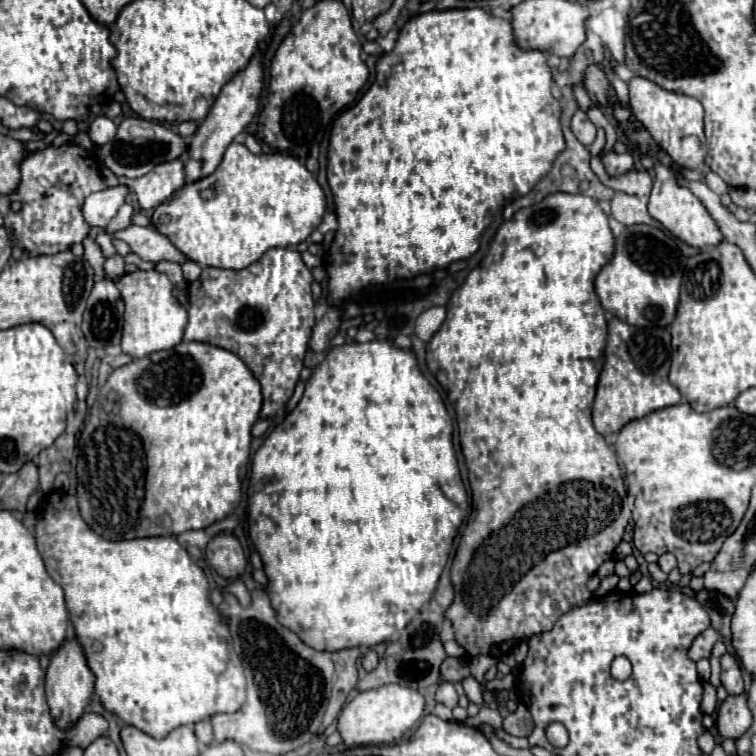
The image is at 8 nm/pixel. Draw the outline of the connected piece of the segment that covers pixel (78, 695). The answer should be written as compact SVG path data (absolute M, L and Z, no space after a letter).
M66 641L52 657L50 657L50 667L46 671L46 699L50 705L50 715L54 723L68 731L76 725L76 721L84 715L84 709L90 703L90 695L94 691L94 675L88 669L86 657L78 641Z

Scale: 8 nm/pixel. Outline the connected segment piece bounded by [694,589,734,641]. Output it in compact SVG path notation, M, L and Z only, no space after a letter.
M700 589L696 595L696 601L706 609L706 613L712 619L712 627L726 639L732 639L730 633L730 619L734 613L734 599L718 593L718 591L708 591L708 589Z

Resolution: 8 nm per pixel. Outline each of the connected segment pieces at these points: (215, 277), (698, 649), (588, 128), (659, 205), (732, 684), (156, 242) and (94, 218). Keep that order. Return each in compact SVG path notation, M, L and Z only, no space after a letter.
M268 249L256 263L234 271L206 267L202 275L188 285L188 325L184 331L184 341L200 341L222 347L238 355L252 375L262 385L262 417L274 417L294 393L294 385L300 379L304 365L304 355L312 335L314 319L314 299L312 299L312 275L304 265L298 251L292 249Z
M712 627L706 629L702 635L698 635L694 639L694 643L690 647L690 659L694 659L694 661L704 659L704 657L708 659L712 655L712 647L714 647L716 641L718 641L718 633Z
M578 109L570 121L570 129L572 133L576 135L576 139L582 143L582 145L592 145L594 139L596 139L596 127L594 123L586 117L586 113L582 109Z
M659 153L652 156L654 161L654 171L656 171L656 179L654 179L654 189L648 201L648 213L660 221L672 235L676 235L680 241L684 241L690 247L708 247L708 245L718 245L722 241L722 233L718 229L718 225L714 223L714 219L710 217L710 213L706 211L706 207L700 203L698 197L694 197L686 187L678 187L676 177L670 169L662 167L659 163Z
M724 653L720 657L720 679L722 679L722 685L726 687L726 691L730 695L740 695L744 691L744 683L742 683L742 669L740 669L740 663L734 655L730 653Z
M128 225L126 229L118 231L114 237L126 241L132 247L132 251L144 261L174 261L174 263L186 261L186 257L156 229Z
M116 185L116 187L106 187L90 197L86 197L86 203L82 207L84 219L92 227L106 227L110 219L118 213L118 209L124 205L126 195L130 195L128 185Z

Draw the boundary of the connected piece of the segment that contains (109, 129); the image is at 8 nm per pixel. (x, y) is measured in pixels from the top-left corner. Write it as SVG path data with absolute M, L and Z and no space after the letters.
M98 115L98 117L94 117L94 121L88 127L88 137L92 139L92 143L104 145L110 139L114 139L114 131L116 131L114 121L104 117L104 115Z

